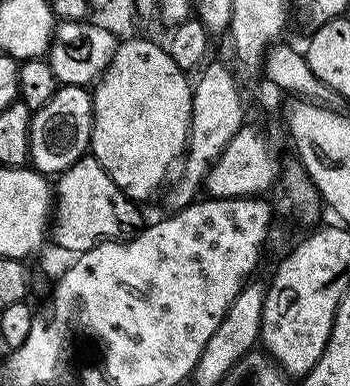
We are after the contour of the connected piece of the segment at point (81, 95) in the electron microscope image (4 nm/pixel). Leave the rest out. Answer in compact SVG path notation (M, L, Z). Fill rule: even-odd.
M58 86L57 92L37 111L29 126L29 163L46 177L60 176L75 161L86 158L93 133L93 97L86 88Z

